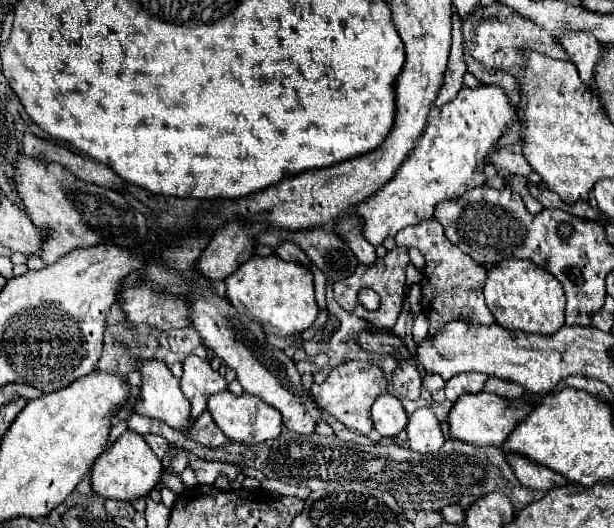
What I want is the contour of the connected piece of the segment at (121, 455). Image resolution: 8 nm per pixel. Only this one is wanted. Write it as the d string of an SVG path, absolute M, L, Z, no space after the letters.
M127 429L111 447L107 447L91 467L91 487L105 499L119 501L135 501L139 497L147 497L155 485L161 481L163 465L161 459L149 449L143 435Z

